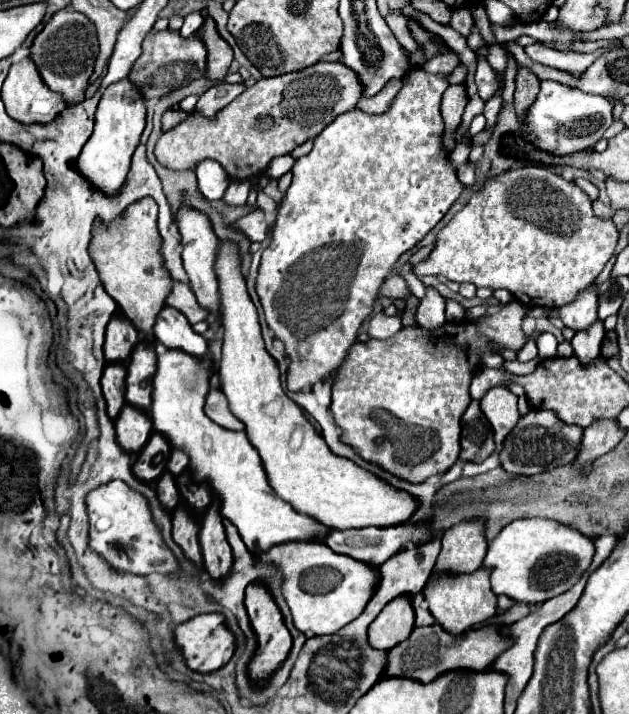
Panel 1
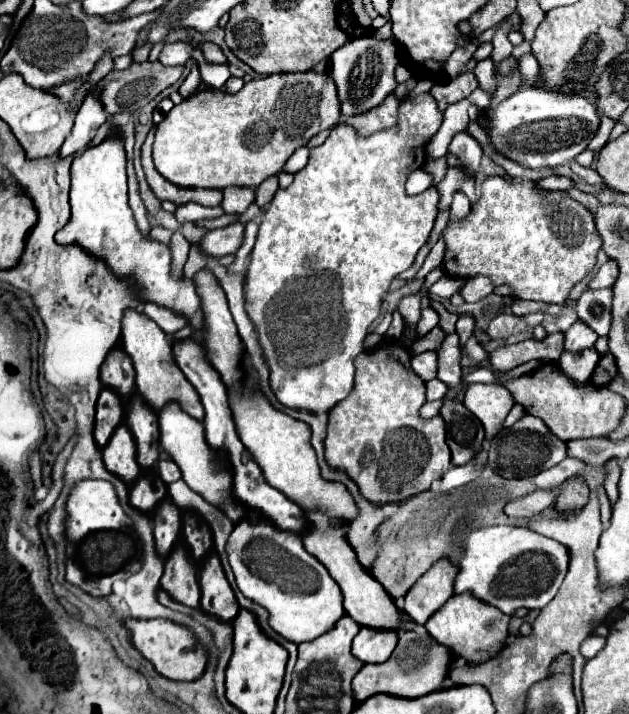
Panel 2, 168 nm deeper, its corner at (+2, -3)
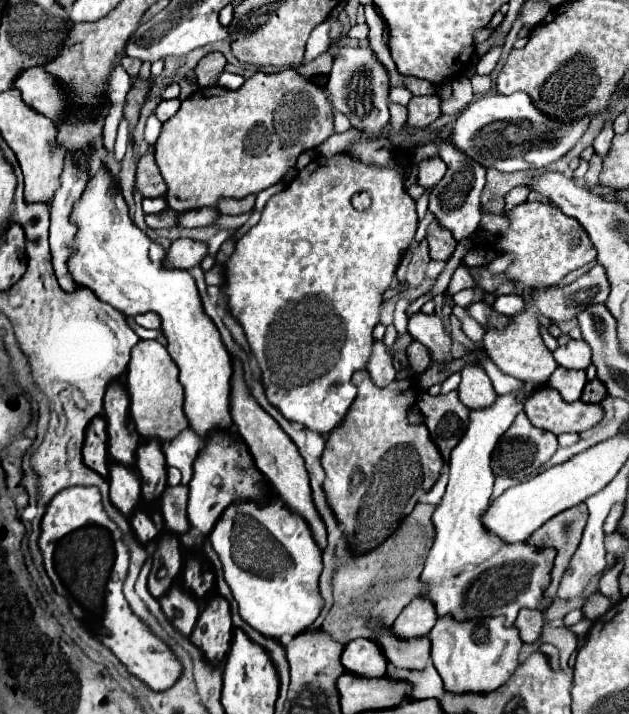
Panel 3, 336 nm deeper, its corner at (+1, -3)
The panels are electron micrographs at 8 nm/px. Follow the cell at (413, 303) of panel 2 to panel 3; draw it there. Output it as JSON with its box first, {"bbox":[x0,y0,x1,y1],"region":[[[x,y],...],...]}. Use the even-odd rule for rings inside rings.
{"bbox":[407,312,453,362],"region":[[[417,312],[413,316],[409,316],[409,326],[407,326],[409,334],[413,336],[413,340],[425,344],[431,352],[433,362],[449,362],[453,360],[451,356],[451,338],[445,334],[443,330],[443,322],[437,314],[423,314]]]}

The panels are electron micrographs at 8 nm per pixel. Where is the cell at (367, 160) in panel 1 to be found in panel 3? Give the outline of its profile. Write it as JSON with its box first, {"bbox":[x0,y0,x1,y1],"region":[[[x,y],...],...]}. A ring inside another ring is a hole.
{"bbox":[227,150,419,436],"region":[[[395,150],[393,152],[393,160],[387,166],[373,166],[373,164],[365,164],[361,160],[357,160],[355,156],[343,152],[343,154],[335,154],[331,158],[323,158],[317,156],[315,160],[311,160],[311,164],[307,168],[303,168],[297,178],[281,192],[277,192],[275,196],[269,198],[269,202],[265,204],[263,212],[261,212],[261,220],[237,242],[235,252],[231,256],[231,260],[227,262],[227,294],[229,294],[229,308],[233,312],[235,318],[239,318],[249,346],[259,362],[261,368],[261,380],[265,386],[265,394],[267,400],[287,418],[293,422],[303,424],[309,430],[317,430],[319,434],[327,436],[333,428],[337,428],[337,424],[341,424],[343,416],[347,414],[351,402],[357,396],[357,388],[351,384],[351,376],[355,370],[363,370],[367,366],[369,354],[371,354],[371,344],[373,344],[373,328],[379,324],[379,308],[383,304],[383,294],[385,290],[389,290],[397,266],[403,258],[403,254],[413,246],[415,242],[415,234],[417,234],[417,226],[419,226],[419,218],[417,218],[417,208],[415,208],[415,200],[407,194],[405,184],[403,184],[403,170],[411,164],[411,156],[403,156],[403,150]],[[357,192],[367,192],[371,196],[371,206],[367,210],[355,210],[351,204],[353,194]]]}

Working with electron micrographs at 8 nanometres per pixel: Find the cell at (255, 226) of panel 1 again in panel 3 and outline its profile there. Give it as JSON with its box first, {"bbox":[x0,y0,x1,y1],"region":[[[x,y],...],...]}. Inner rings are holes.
{"bbox":[167,238,207,268],"region":[[[181,238],[171,244],[167,250],[167,266],[173,268],[193,268],[203,262],[207,256],[207,244],[193,240],[193,238]]]}

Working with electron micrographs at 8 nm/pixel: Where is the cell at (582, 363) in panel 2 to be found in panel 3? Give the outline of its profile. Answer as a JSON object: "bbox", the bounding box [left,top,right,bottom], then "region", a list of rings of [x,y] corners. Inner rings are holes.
{"bbox":[547,366,587,402],"region":[[[557,366],[557,370],[547,380],[547,384],[551,388],[557,388],[563,400],[575,402],[581,398],[581,392],[587,384],[587,376],[585,376],[585,370],[569,370],[569,368]]]}

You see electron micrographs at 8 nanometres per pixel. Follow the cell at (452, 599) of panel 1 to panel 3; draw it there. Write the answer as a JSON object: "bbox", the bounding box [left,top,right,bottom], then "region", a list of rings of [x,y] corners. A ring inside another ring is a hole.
{"bbox":[429,616,519,692],"region":[[[443,616],[429,632],[429,640],[433,664],[451,692],[491,692],[505,684],[519,664],[519,630],[515,626],[507,628],[503,618],[453,620],[453,616]]]}

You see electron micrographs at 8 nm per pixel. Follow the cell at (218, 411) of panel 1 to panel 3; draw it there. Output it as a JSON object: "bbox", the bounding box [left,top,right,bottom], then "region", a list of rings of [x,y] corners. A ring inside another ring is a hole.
{"bbox":[125,340,189,444],"region":[[[139,340],[133,346],[125,386],[131,400],[131,418],[143,438],[159,438],[161,444],[165,444],[189,426],[189,420],[183,412],[185,390],[179,382],[179,368],[173,364],[167,348],[157,340]]]}

